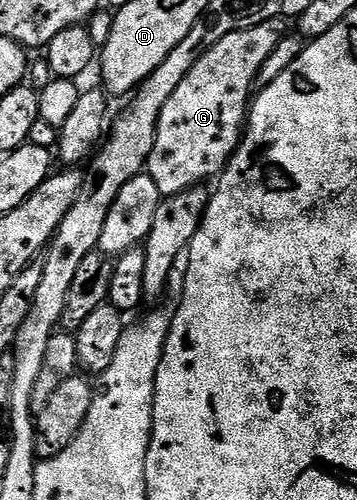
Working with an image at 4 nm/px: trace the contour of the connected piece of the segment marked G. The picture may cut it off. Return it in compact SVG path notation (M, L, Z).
M273 18L256 24L256 28L244 28L224 36L224 40L208 48L208 52L192 64L192 72L188 72L176 92L168 96L168 104L164 104L160 112L156 144L145 168L164 196L209 183L209 178L217 179L225 170L244 137L258 73L287 33L286 26L283 19Z

